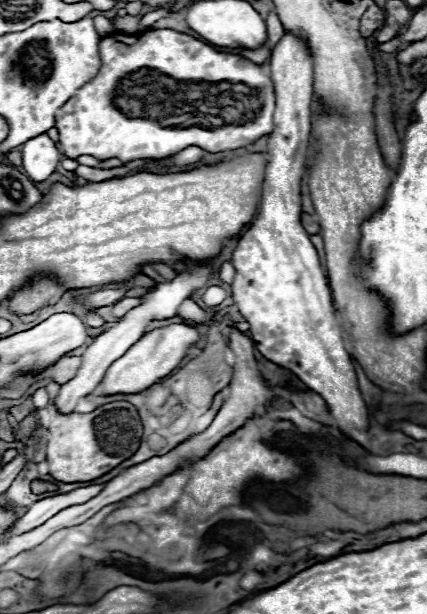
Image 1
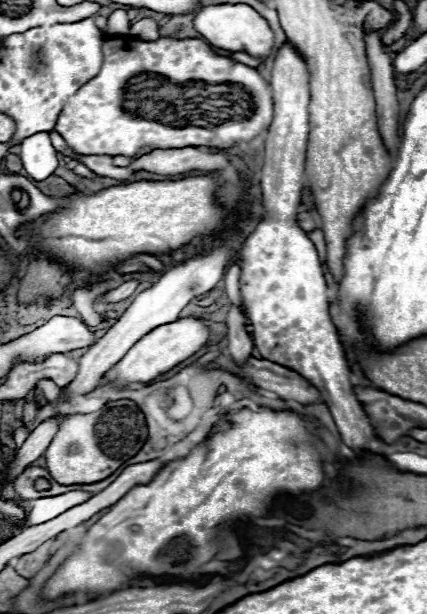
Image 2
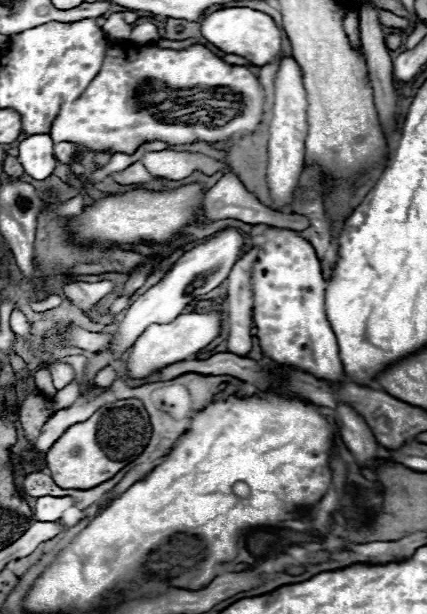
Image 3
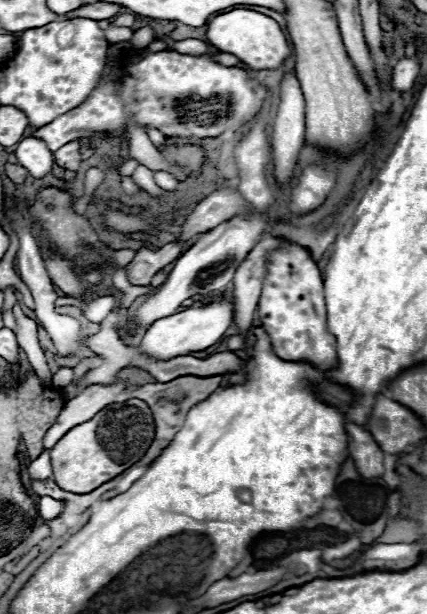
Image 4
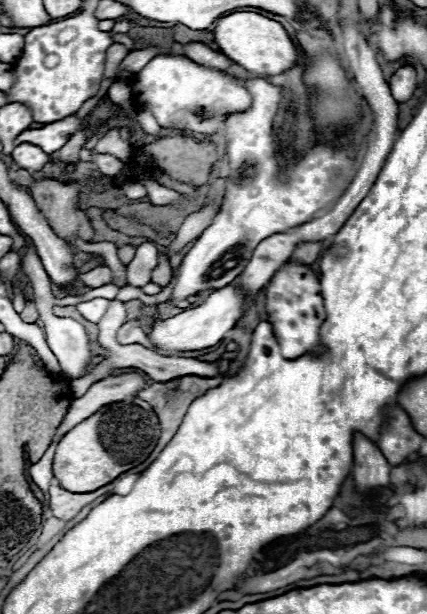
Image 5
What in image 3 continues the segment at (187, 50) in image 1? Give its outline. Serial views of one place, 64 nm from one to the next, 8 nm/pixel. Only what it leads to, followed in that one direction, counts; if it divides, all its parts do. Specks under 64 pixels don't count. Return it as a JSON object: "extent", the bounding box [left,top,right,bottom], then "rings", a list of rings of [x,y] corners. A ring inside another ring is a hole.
{"extent":[48,42,266,154],"rings":[[[110,42],[100,74],[72,108],[60,110],[48,134],[54,142],[72,142],[88,152],[134,154],[142,142],[154,140],[178,146],[248,136],[256,132],[264,114],[266,98],[262,98],[256,74],[246,66],[224,62],[204,44],[172,50],[154,44]]]}

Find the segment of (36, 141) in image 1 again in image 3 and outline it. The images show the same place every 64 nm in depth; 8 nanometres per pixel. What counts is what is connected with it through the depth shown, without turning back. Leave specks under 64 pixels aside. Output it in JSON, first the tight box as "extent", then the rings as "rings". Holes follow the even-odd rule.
{"extent":[18,134,58,180],"rings":[[[32,134],[24,138],[18,150],[18,160],[22,162],[26,174],[30,174],[34,180],[48,178],[58,164],[52,150],[52,138],[48,134]]]}

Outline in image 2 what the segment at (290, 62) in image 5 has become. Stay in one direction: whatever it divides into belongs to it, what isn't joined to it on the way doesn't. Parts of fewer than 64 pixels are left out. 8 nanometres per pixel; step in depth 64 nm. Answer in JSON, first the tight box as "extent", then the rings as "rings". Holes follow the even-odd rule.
{"extent":[194,4,274,58],"rings":[[[210,4],[196,8],[194,28],[216,48],[224,48],[230,52],[248,52],[252,56],[266,58],[274,46],[274,34],[268,22],[248,4]]]}

